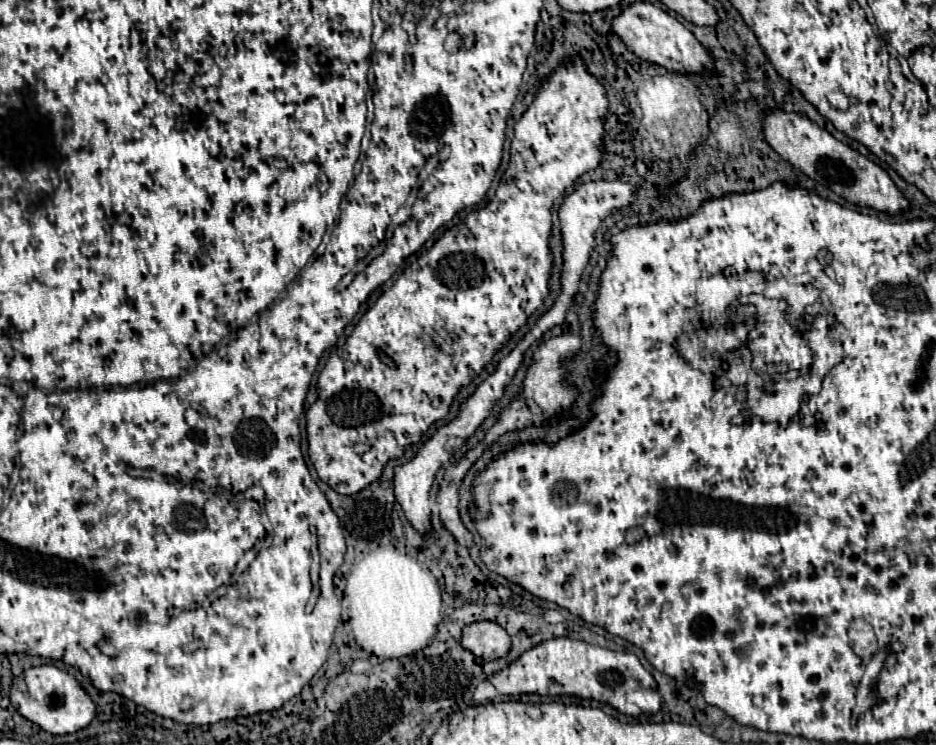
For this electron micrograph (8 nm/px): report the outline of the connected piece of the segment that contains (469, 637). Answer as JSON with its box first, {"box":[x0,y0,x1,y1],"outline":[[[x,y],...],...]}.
{"box":[463,622,511,660],"outline":[[[473,622],[463,632],[465,650],[485,660],[497,660],[511,650],[511,636],[497,622]]]}

